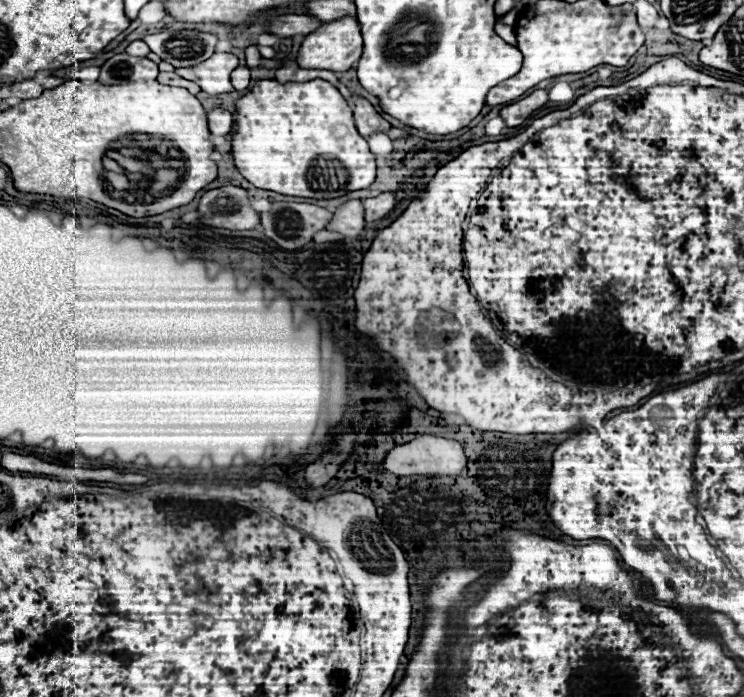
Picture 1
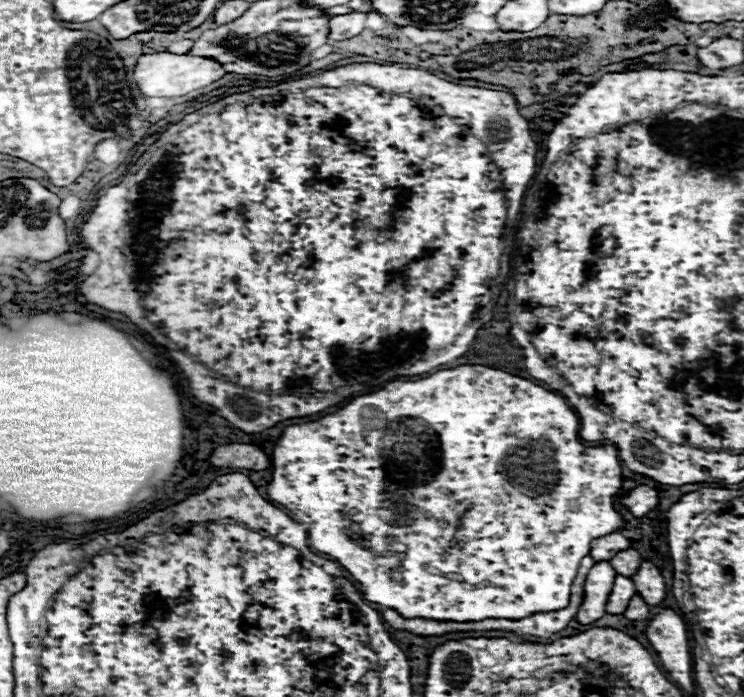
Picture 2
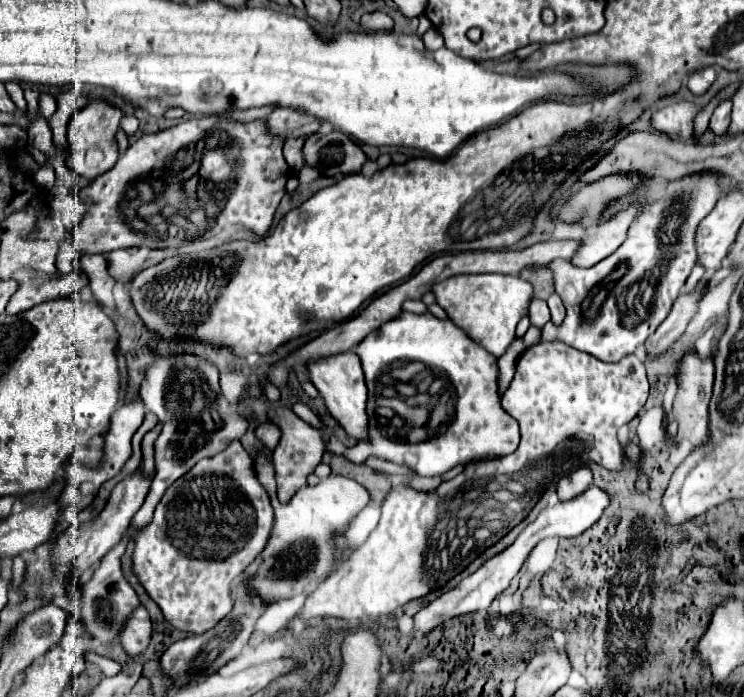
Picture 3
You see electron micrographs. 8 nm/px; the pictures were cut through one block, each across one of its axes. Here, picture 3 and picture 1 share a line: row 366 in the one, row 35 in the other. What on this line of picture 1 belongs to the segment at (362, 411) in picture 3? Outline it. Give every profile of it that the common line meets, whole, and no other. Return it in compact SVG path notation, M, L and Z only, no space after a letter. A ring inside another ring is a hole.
M340 18L338 22L326 22L314 34L308 34L300 46L298 64L302 68L318 68L332 72L346 72L362 54L362 34L356 18Z

